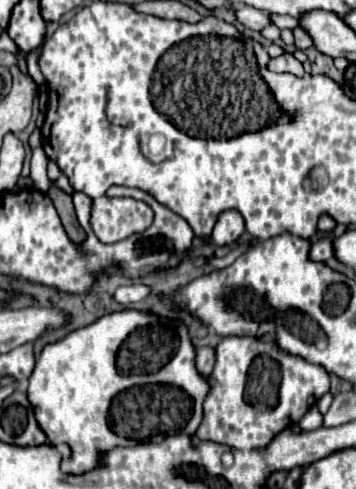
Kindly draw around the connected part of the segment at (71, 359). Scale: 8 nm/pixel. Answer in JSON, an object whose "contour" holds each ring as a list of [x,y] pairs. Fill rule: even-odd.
{"contour":[[[133,308],[105,314],[95,322],[69,332],[61,340],[45,344],[29,378],[27,396],[31,396],[35,418],[39,420],[43,432],[47,432],[49,442],[69,444],[71,448],[73,454],[63,464],[65,472],[89,472],[91,468],[99,466],[99,452],[111,450],[115,446],[137,444],[133,438],[121,438],[113,434],[107,426],[107,410],[113,396],[131,386],[175,384],[183,388],[187,396],[195,400],[195,404],[191,404],[191,420],[179,432],[195,438],[197,428],[203,422],[203,402],[211,390],[209,376],[199,374],[195,366],[195,356],[197,348],[193,346],[187,332],[175,332],[165,318]],[[115,358],[117,366],[123,370],[123,376],[117,372]]]}

